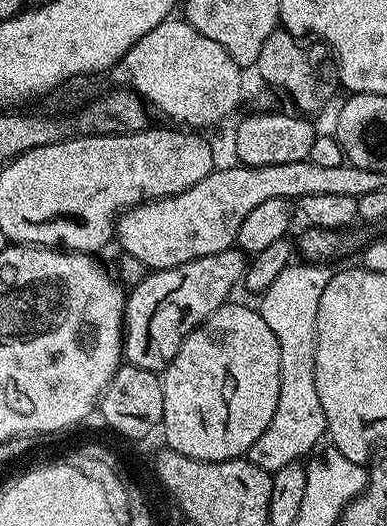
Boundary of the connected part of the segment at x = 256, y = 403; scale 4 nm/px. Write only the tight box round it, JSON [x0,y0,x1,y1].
[161,300,281,462]

